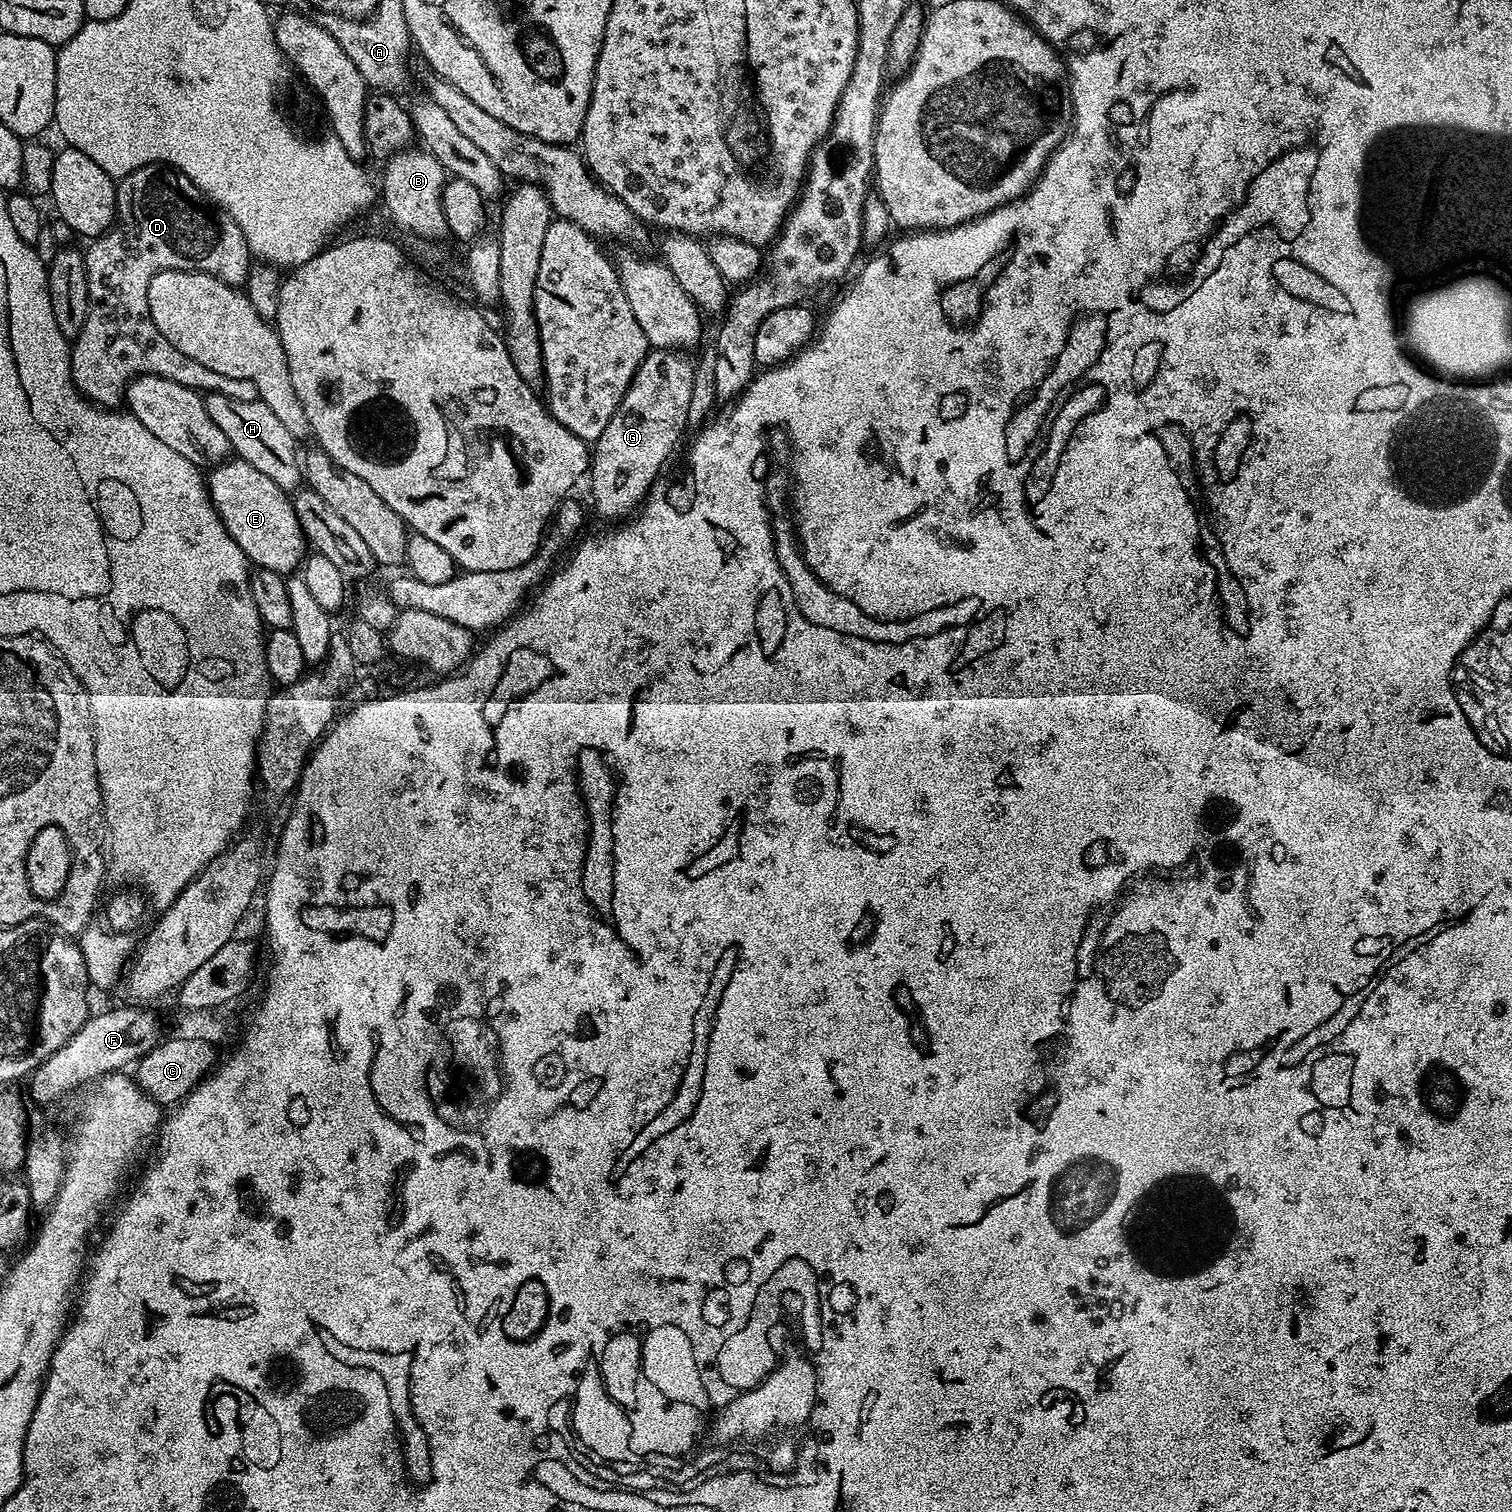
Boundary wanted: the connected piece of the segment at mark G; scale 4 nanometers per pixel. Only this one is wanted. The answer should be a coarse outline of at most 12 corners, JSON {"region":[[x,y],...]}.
{"region":[[649,351],[590,452],[608,520],[648,499],[689,431],[693,361]]}

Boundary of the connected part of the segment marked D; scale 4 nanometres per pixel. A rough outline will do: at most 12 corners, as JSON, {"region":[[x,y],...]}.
{"region":[[167,164],[116,185],[83,249],[89,309],[72,382],[115,409],[138,376],[257,399],[150,318],[166,270],[244,286],[234,218]]}

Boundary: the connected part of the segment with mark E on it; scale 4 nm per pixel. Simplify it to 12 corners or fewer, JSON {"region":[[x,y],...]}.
{"region":[[239,458],[208,499],[256,568],[295,573],[306,539],[293,497]]}

